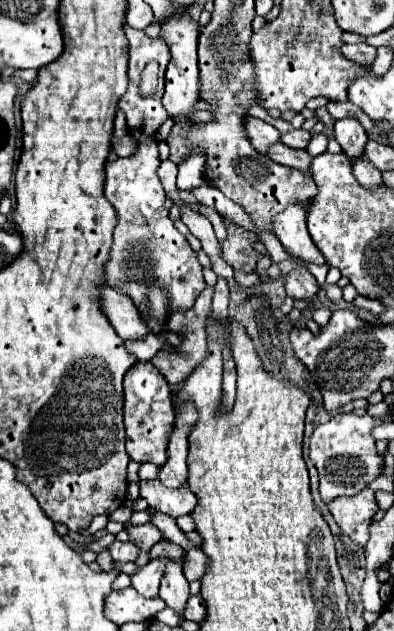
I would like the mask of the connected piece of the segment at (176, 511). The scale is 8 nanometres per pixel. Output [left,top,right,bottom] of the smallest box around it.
[140,479,196,519]

